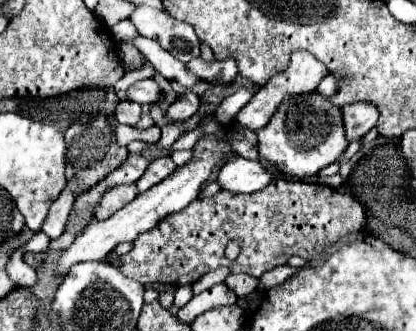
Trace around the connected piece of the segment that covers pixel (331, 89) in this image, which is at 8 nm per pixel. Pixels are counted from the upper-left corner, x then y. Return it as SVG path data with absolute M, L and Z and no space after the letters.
M327 75L315 89L319 95L325 95L325 97L331 97L335 91L337 91L337 79L333 79L331 75Z

